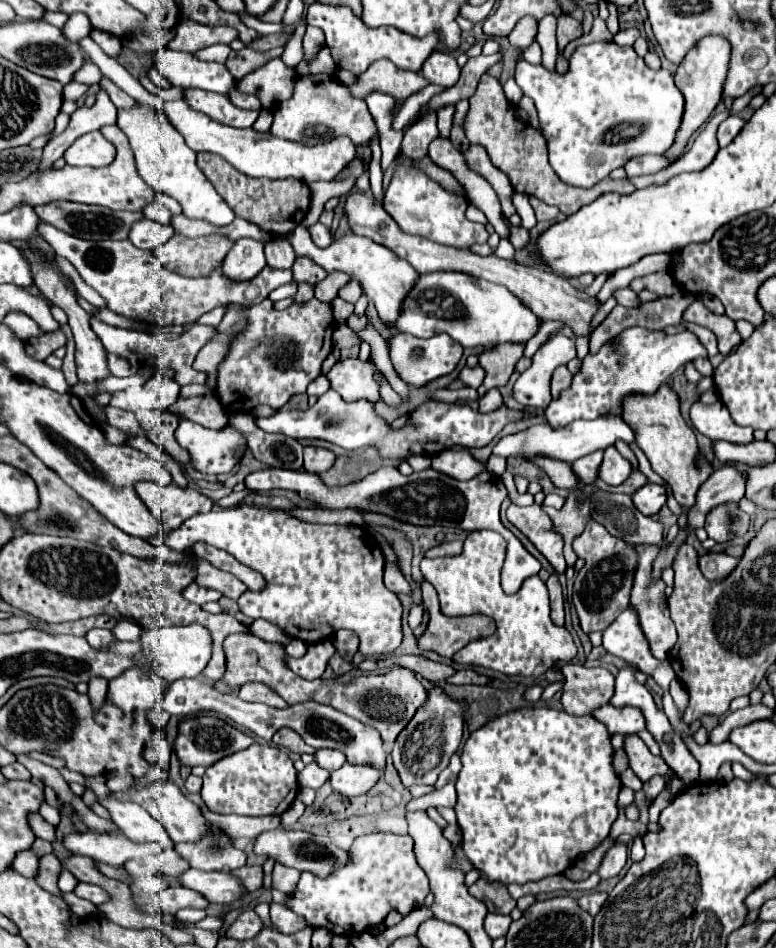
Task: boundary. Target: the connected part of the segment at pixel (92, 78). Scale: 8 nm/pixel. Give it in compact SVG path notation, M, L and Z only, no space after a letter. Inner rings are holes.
M87 56L84 65L79 69L73 80L87 85L98 84L102 77L100 69Z

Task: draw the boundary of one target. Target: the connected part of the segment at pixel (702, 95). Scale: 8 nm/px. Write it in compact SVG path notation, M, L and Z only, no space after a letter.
M704 37L700 39L700 43L684 57L684 61L678 65L678 71L674 75L676 87L680 89L680 93L684 95L684 115L682 115L682 123L680 129L676 133L676 139L672 143L672 147L664 153L664 157L668 161L676 161L680 159L680 155L684 153L688 139L692 137L692 133L710 117L710 113L714 111L714 107L718 105L720 97L722 97L722 83L724 83L724 75L728 71L728 59L730 59L730 47L726 39L720 37Z

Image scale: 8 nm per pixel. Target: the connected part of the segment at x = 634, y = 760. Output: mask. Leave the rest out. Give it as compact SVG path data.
M624 735L624 751L628 755L630 769L642 781L652 779L654 775L672 777L672 769L664 763L664 759L662 757L654 757L638 735Z

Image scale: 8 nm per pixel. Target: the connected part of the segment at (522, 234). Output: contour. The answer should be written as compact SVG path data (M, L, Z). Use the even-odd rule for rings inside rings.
M502 217L504 219L504 223L506 223L506 227L508 227L508 231L510 231L510 243L516 247L516 249L520 249L520 247L526 247L528 243L530 243L530 237L528 237L528 231L526 229L522 229L522 227L516 227L516 225L512 225L506 217Z

